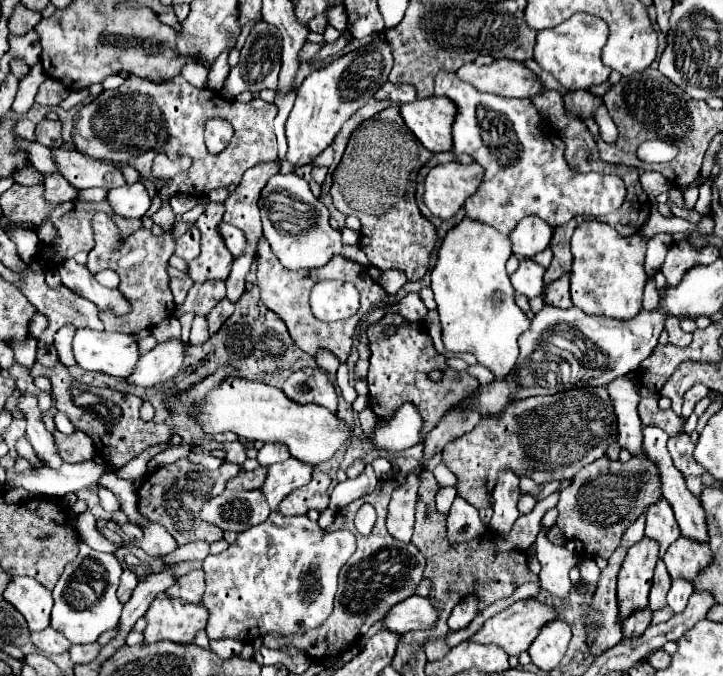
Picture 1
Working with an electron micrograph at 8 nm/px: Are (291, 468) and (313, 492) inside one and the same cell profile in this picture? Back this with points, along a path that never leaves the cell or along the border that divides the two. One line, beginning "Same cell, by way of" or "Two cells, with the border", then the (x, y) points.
Two cells, with the border (280, 511), (279, 504), (292, 491), (295, 491), (296, 489), (299, 489), (300, 487), (307, 485), (311, 481), (312, 473), (315, 471), (316, 468)

